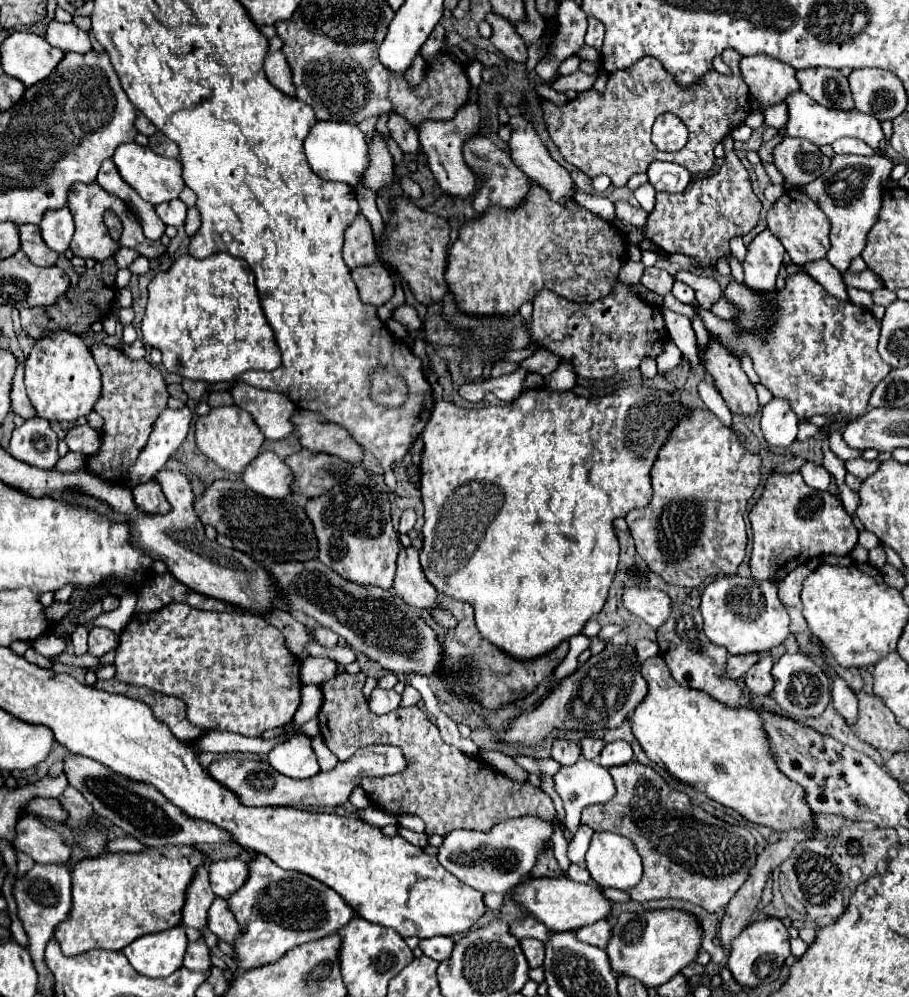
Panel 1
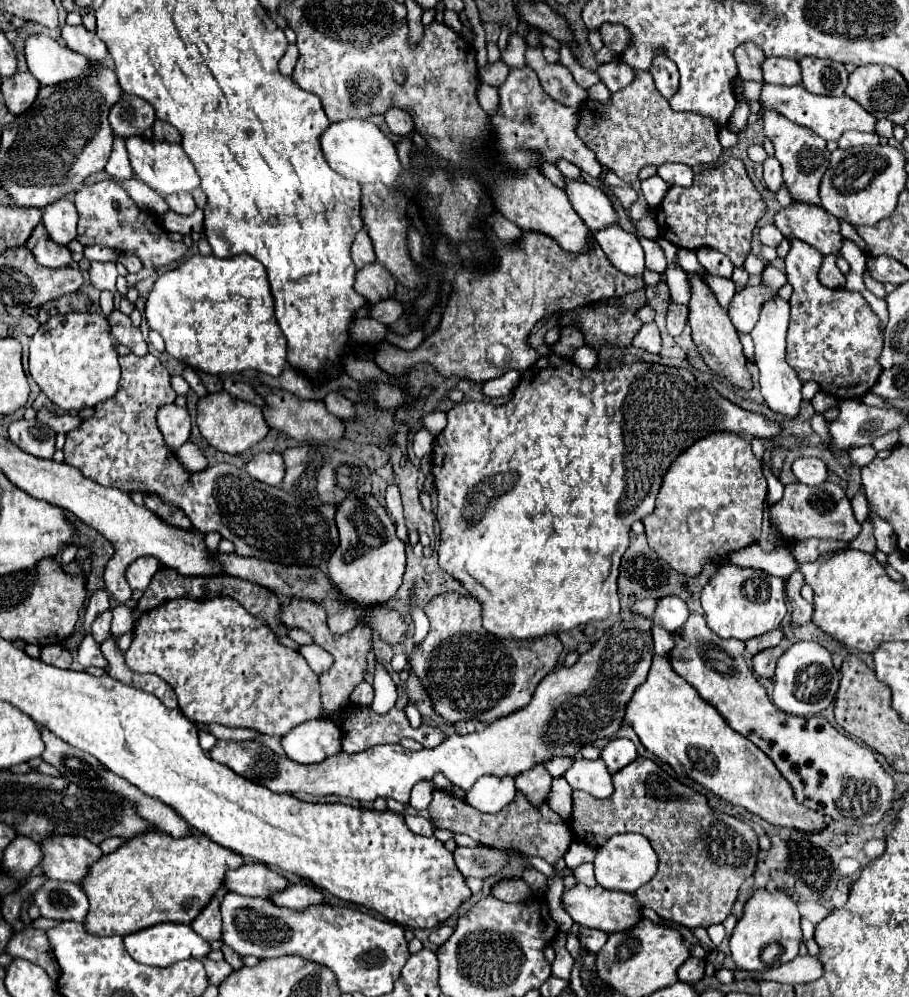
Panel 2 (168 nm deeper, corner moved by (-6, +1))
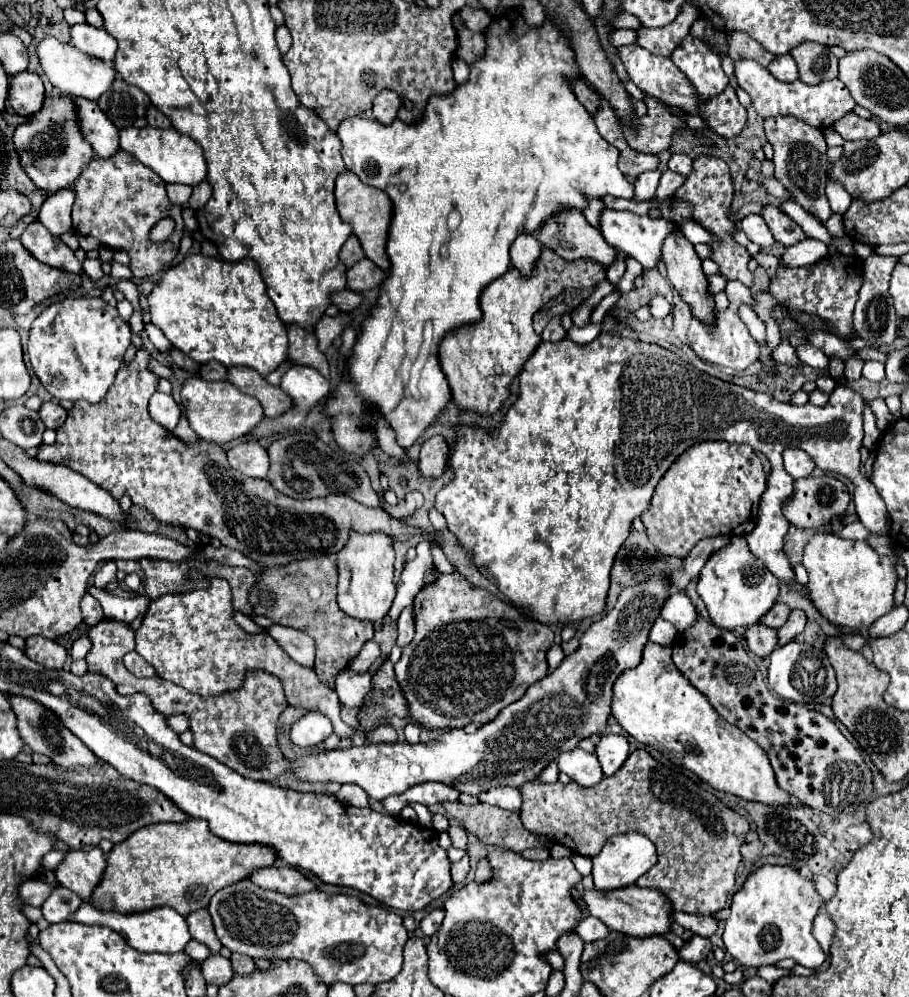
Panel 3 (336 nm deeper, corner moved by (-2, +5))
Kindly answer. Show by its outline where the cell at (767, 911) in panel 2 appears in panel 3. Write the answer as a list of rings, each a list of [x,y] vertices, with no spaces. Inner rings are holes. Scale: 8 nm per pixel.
[[[759,866],[749,874],[739,892],[733,894],[729,918],[725,920],[723,942],[727,952],[743,966],[775,964],[791,958],[807,968],[821,966],[825,952],[813,938],[813,918],[823,906],[823,898],[813,880],[801,876],[793,866]]]

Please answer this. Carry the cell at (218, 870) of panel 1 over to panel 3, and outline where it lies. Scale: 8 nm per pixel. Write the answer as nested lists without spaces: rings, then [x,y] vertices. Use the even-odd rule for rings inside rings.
[[[283,864],[255,870],[251,874],[251,880],[265,890],[283,892],[287,896],[317,890],[317,886],[307,876],[303,876],[299,870],[291,870],[291,866],[283,866]]]

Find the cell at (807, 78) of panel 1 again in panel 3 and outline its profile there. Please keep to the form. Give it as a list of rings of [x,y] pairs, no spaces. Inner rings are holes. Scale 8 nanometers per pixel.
[[[801,42],[795,50],[791,50],[791,56],[799,64],[799,78],[807,84],[819,84],[837,76],[837,58],[827,46],[819,46],[817,42]]]

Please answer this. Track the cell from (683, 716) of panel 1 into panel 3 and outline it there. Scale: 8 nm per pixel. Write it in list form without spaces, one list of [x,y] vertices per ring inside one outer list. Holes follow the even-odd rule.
[[[655,642],[645,644],[639,666],[619,674],[619,678],[613,686],[611,714],[623,726],[623,730],[629,732],[635,740],[659,750],[673,764],[679,762],[683,768],[697,774],[703,782],[707,782],[715,790],[735,794],[743,800],[763,802],[763,804],[783,804],[783,806],[789,804],[789,794],[777,786],[773,768],[769,764],[765,750],[761,750],[759,744],[755,744],[743,730],[729,724],[715,712],[715,708],[709,704],[709,700],[677,670],[677,666],[671,660],[671,648],[655,644]]]

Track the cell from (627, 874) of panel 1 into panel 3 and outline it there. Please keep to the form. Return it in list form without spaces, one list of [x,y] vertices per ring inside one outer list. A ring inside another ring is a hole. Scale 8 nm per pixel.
[[[625,832],[625,834],[619,834],[619,836],[611,836],[605,842],[603,850],[597,856],[593,856],[593,880],[595,880],[595,888],[597,890],[617,890],[617,888],[631,886],[655,862],[657,862],[655,846],[643,834]]]

